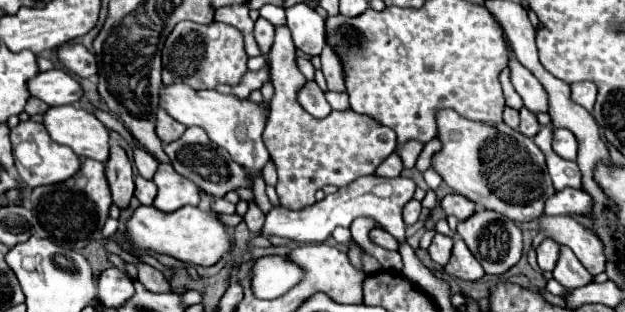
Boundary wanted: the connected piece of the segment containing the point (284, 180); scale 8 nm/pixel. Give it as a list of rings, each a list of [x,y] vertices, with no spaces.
[[[285,25],[275,27],[275,43],[269,51],[269,59],[275,91],[271,99],[271,115],[263,131],[263,141],[271,161],[277,167],[275,189],[283,207],[303,209],[315,201],[315,193],[321,187],[345,187],[349,181],[361,175],[375,173],[387,155],[397,149],[397,137],[393,129],[385,129],[385,125],[373,121],[373,117],[353,113],[349,107],[345,111],[331,111],[329,117],[317,119],[295,101],[295,93],[299,87],[303,87],[305,77],[295,65],[295,45]]]

